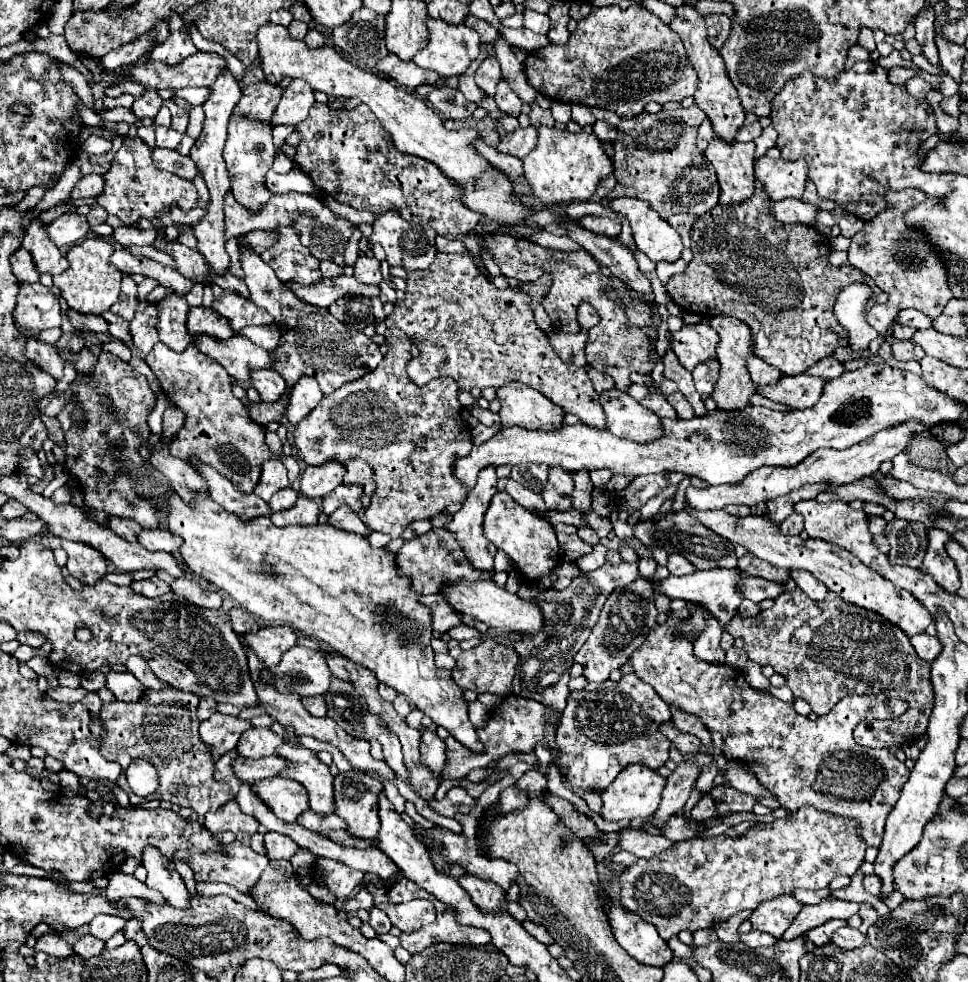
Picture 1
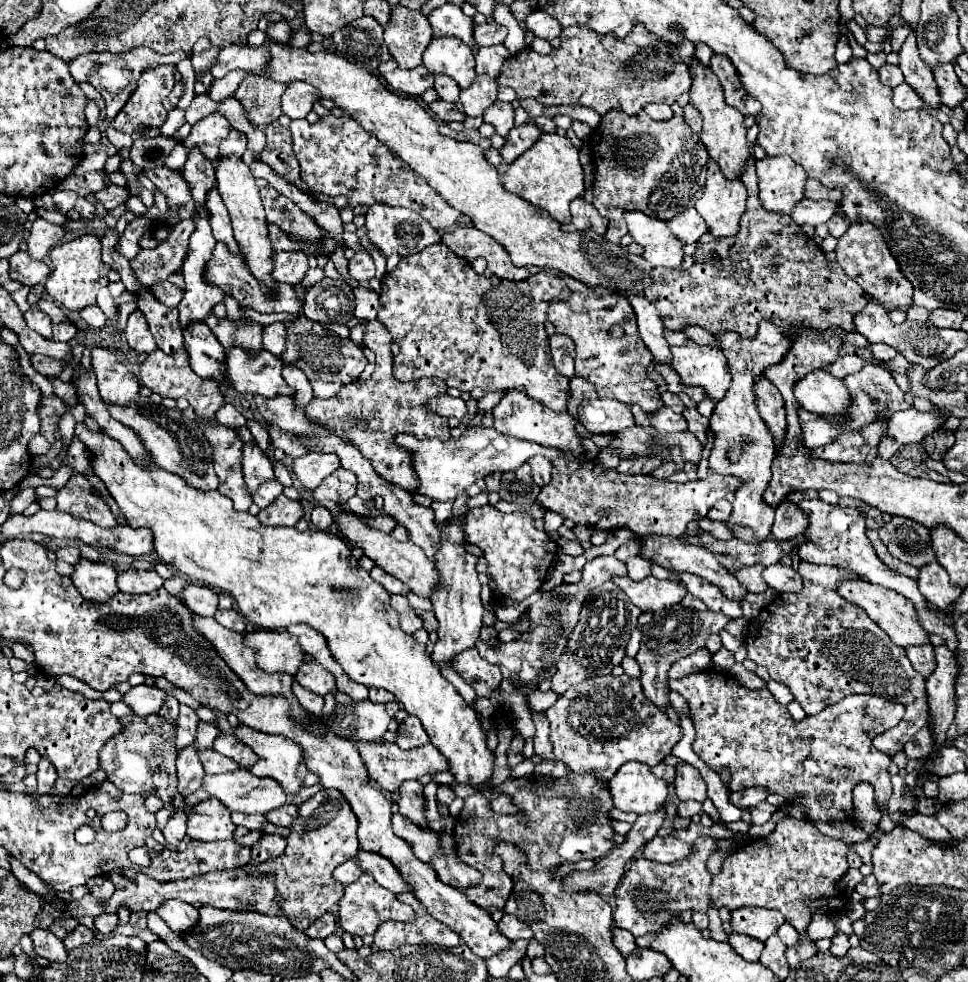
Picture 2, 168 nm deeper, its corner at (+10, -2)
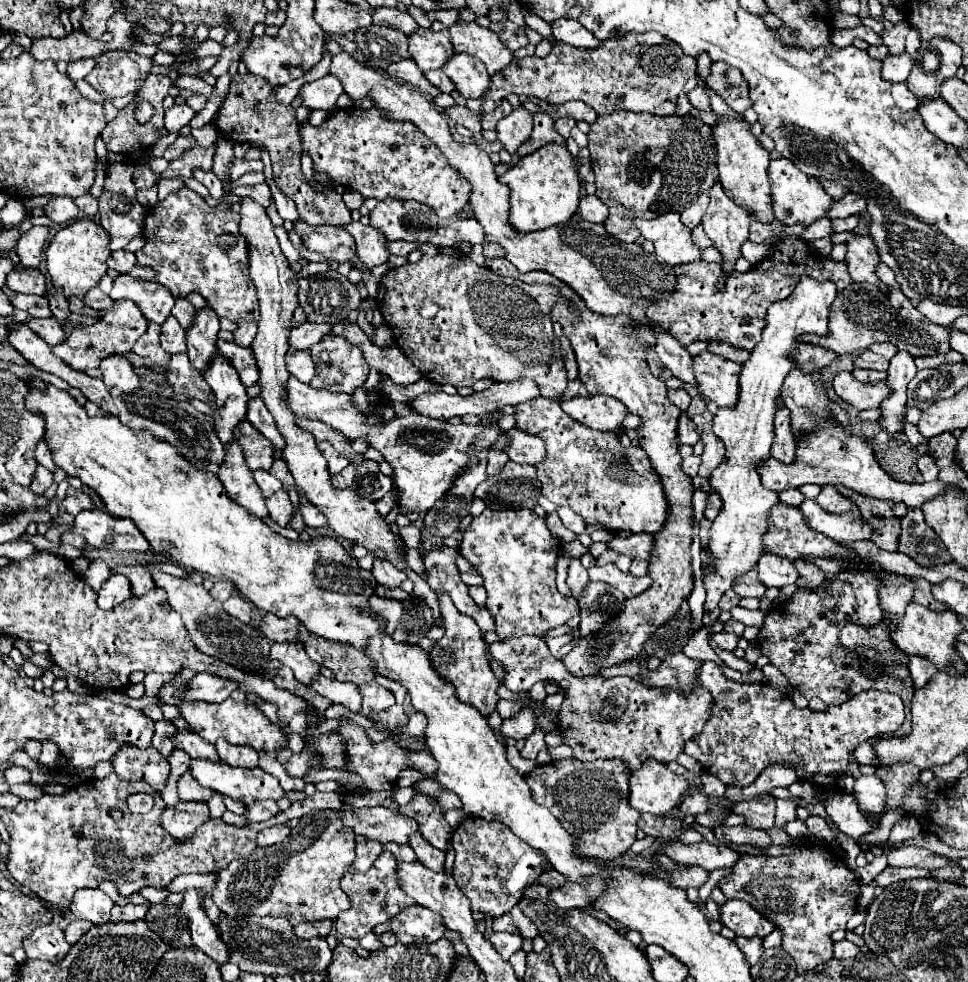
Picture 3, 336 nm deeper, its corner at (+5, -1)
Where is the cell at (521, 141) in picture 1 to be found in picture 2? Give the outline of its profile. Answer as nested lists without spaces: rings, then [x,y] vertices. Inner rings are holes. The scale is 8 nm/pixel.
[[[523,124],[523,126],[515,126],[509,132],[509,138],[505,138],[503,148],[499,150],[499,154],[503,156],[505,162],[513,162],[517,156],[521,156],[525,150],[529,150],[537,138],[541,136],[541,130],[535,124]]]

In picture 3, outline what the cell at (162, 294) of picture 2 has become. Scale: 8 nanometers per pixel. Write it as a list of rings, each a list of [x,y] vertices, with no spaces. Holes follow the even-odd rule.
[[[176,299],[176,305],[172,307],[172,315],[178,319],[178,323],[184,329],[188,329],[190,321],[194,321],[194,313],[196,313],[196,309],[186,299]]]

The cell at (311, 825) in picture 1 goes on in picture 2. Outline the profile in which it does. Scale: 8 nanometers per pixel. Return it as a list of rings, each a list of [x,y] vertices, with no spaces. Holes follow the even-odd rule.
[[[287,804],[287,806],[281,806],[273,812],[267,814],[269,822],[277,824],[277,826],[291,826],[295,820],[297,820],[297,806],[295,804]]]

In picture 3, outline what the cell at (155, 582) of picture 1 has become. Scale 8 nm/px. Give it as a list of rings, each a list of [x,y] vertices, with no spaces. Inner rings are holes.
[[[122,565],[122,567],[112,567],[110,573],[122,573],[124,577],[128,577],[130,585],[132,585],[132,593],[136,597],[142,597],[144,593],[148,593],[150,589],[154,589],[154,581],[150,577],[150,573],[144,571],[142,565]]]

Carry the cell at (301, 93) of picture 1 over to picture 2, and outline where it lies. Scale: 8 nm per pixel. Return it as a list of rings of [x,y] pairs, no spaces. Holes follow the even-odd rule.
[[[299,80],[289,82],[281,98],[281,110],[289,118],[305,118],[313,108],[313,100],[317,100],[317,92],[311,84]]]

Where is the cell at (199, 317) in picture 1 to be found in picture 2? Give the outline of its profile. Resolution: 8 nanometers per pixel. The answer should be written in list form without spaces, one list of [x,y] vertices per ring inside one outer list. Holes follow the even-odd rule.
[[[191,322],[185,330],[185,350],[191,358],[191,368],[203,376],[213,380],[223,380],[225,370],[225,350],[217,342],[215,334],[205,322]]]

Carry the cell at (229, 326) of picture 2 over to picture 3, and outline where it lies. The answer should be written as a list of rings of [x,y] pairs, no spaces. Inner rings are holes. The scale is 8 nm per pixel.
[[[220,339],[218,341],[218,355],[226,357],[230,361],[230,365],[234,365],[244,387],[252,387],[258,381],[258,369],[256,369],[252,349],[244,349],[236,343],[228,343],[228,341]]]

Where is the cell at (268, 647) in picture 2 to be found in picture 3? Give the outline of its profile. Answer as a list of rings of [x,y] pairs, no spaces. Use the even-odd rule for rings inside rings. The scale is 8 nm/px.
[[[274,643],[270,649],[270,659],[280,661],[282,665],[290,667],[296,675],[296,679],[304,685],[310,685],[316,675],[320,675],[320,665],[314,663],[302,643]]]

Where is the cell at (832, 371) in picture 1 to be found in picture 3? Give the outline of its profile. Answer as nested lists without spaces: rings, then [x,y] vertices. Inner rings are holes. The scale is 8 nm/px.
[[[864,351],[860,357],[854,359],[854,367],[862,367],[862,369],[876,369],[876,371],[886,371],[888,359],[882,359],[880,355],[872,353],[872,351]]]

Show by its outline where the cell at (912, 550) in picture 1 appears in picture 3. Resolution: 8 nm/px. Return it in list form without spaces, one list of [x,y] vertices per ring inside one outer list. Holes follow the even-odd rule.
[[[908,509],[906,517],[902,517],[900,553],[906,553],[918,565],[944,565],[952,561],[942,539],[926,525],[920,509]]]

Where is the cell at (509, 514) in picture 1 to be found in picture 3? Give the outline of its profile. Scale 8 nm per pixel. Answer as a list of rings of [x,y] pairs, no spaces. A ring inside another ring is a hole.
[[[484,509],[470,527],[464,531],[460,543],[460,555],[472,565],[472,569],[484,579],[486,589],[486,609],[496,619],[496,633],[500,639],[514,639],[522,635],[546,637],[550,629],[564,625],[578,613],[578,603],[574,597],[564,597],[556,589],[556,559],[560,551],[560,541],[548,531],[544,517],[538,517],[532,509]]]

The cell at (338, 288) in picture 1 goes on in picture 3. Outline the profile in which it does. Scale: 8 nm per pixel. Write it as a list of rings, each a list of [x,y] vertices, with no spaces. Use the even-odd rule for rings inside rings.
[[[188,187],[170,193],[168,199],[158,201],[150,215],[146,215],[146,243],[140,251],[134,253],[138,265],[152,267],[156,271],[156,283],[170,289],[174,297],[184,299],[190,293],[198,293],[208,301],[210,309],[214,309],[218,317],[226,317],[230,321],[258,321],[258,299],[250,275],[246,273],[246,241],[242,241],[242,233],[238,233],[238,217],[240,215],[234,211],[220,211],[218,207],[210,207],[198,193]]]

